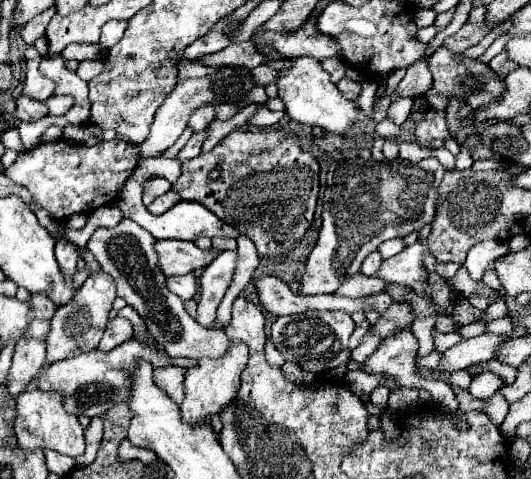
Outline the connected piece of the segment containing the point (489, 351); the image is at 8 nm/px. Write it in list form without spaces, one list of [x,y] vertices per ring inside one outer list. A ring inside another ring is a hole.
[[[480,334],[476,338],[468,338],[452,346],[450,350],[442,352],[438,374],[452,374],[456,370],[464,370],[468,366],[486,362],[494,358],[496,346],[504,340],[504,336],[498,334]]]

